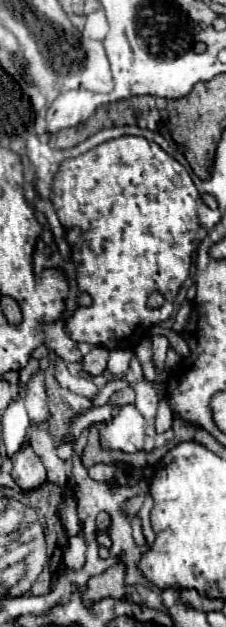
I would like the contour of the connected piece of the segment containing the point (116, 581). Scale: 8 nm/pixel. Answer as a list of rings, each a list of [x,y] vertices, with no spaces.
[[[117,562],[107,572],[89,578],[89,582],[85,584],[85,590],[81,594],[83,604],[87,604],[87,608],[91,608],[91,604],[95,604],[103,598],[125,598],[123,576],[125,576],[125,566],[121,562]]]

